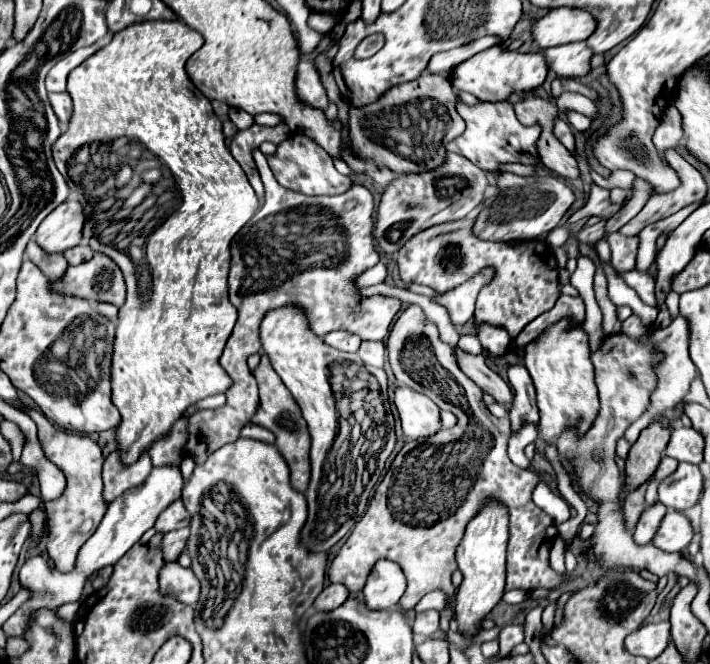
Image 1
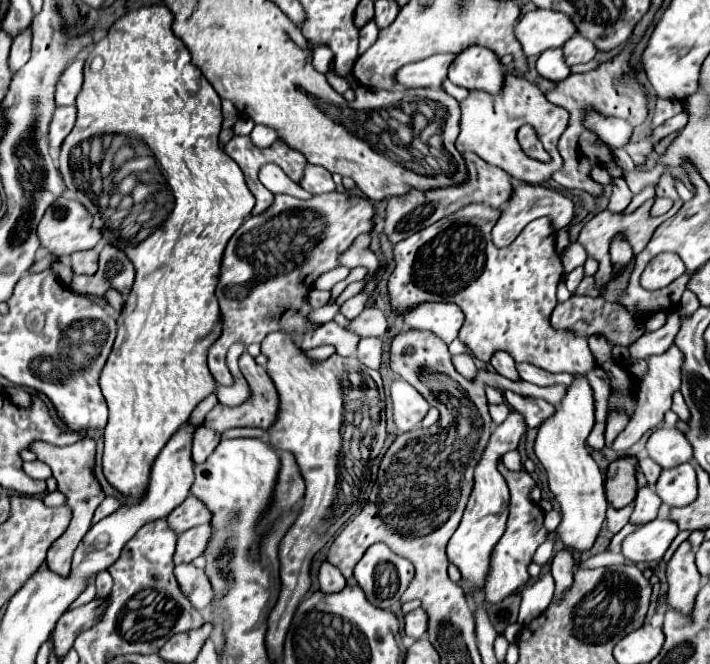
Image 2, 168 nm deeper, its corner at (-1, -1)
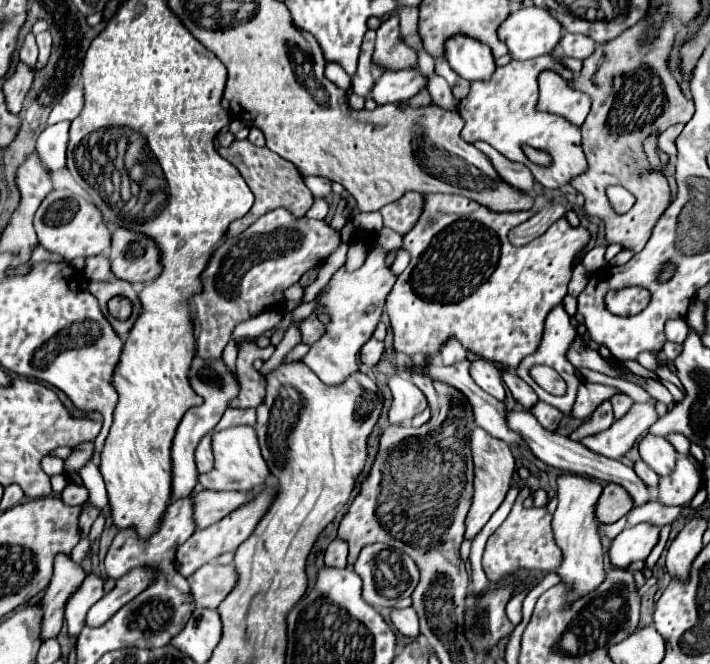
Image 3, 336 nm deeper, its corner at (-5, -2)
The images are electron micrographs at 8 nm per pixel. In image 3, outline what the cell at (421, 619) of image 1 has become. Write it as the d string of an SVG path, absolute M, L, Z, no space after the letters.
M413 607L409 609L393 609L391 611L391 621L395 625L395 629L399 633L403 633L405 637L419 637L419 617L415 613Z

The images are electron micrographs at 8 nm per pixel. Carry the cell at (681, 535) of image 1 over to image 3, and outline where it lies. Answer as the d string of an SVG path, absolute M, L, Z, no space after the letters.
M641 523L635 527L625 527L611 543L609 557L613 567L627 569L633 561L643 561L659 543L659 527Z

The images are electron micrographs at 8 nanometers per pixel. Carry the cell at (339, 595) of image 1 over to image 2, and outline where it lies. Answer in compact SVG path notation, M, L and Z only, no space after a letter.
M325 560L319 570L319 584L321 584L323 592L339 592L341 588L345 588L347 580L341 576L337 566L333 566Z

